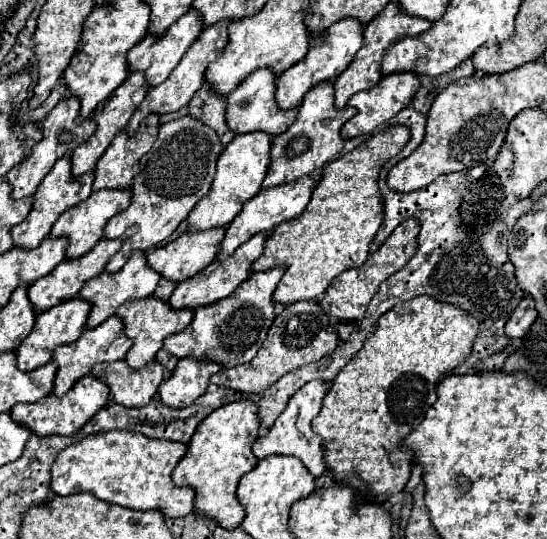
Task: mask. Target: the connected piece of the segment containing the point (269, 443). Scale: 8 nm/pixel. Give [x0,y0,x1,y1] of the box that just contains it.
[253,381,327,477]

